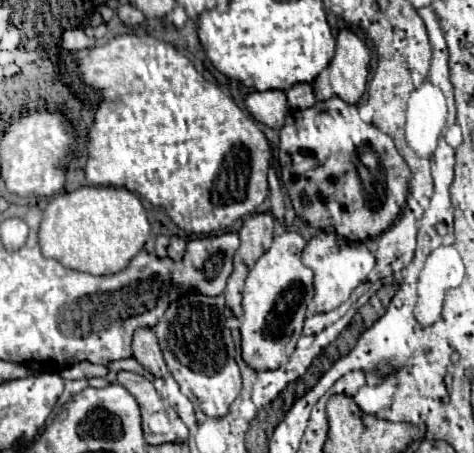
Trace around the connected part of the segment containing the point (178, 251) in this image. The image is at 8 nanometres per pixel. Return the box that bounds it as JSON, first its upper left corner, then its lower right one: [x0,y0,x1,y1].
[167,236,187,260]

